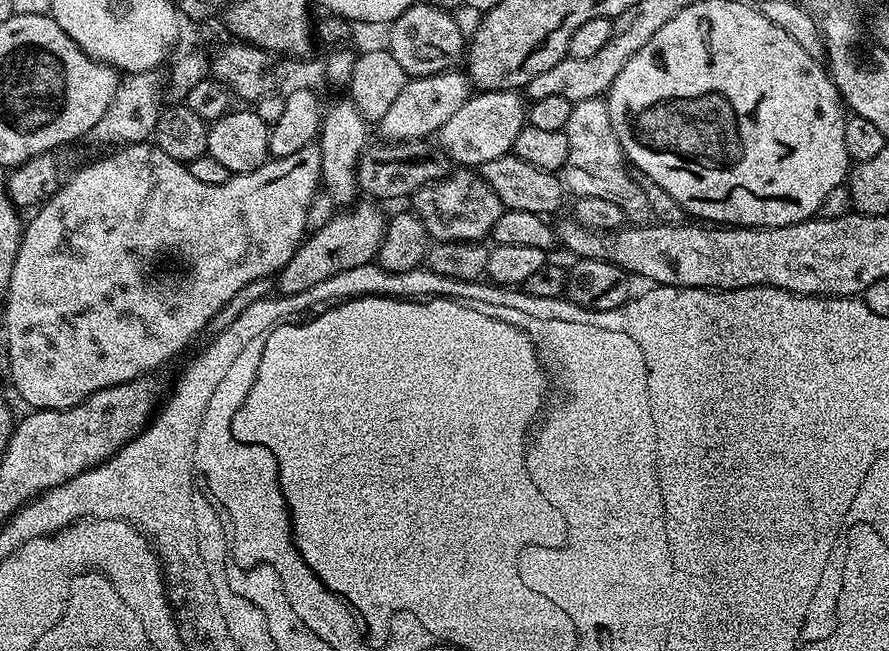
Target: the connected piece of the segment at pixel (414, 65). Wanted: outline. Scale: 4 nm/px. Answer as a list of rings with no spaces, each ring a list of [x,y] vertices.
[[[414,2],[397,20],[387,25],[387,52],[392,55],[394,62],[402,66],[404,73],[411,77],[429,76],[439,72],[455,69],[461,63],[466,52],[466,32],[460,29],[453,13],[446,8],[439,8],[430,2]]]

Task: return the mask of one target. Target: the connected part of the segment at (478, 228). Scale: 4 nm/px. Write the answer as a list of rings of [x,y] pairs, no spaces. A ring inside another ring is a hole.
[[[464,166],[457,167],[451,174],[443,176],[433,184],[422,186],[411,197],[410,203],[412,203],[410,204],[411,211],[416,213],[416,217],[426,226],[429,237],[436,242],[483,241],[485,238],[491,237],[492,227],[505,211],[504,203],[500,201],[498,194],[494,194],[494,190],[490,190],[490,186],[482,179],[479,171],[469,170]]]

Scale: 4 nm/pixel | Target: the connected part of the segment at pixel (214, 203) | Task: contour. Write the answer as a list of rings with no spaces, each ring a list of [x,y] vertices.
[[[155,143],[130,144],[117,147],[109,156],[80,168],[69,175],[60,188],[48,200],[31,213],[32,221],[22,228],[18,258],[14,258],[14,270],[10,274],[10,286],[3,293],[4,340],[8,343],[8,372],[16,392],[29,405],[29,409],[68,408],[104,387],[129,383],[140,377],[155,373],[155,368],[172,360],[192,339],[196,332],[203,333],[218,310],[234,294],[250,282],[264,276],[275,277],[294,258],[304,243],[306,233],[306,210],[310,210],[310,198],[321,187],[320,150],[315,143],[306,145],[296,154],[286,154],[268,159],[258,170],[229,175],[222,186],[205,186],[190,174],[187,166],[166,154]]]

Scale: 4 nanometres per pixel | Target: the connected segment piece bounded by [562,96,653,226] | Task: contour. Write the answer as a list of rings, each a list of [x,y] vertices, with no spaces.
[[[595,96],[575,101],[564,133],[566,142],[570,142],[570,154],[566,154],[562,169],[565,189],[571,195],[573,192],[576,196],[589,196],[592,200],[605,200],[606,203],[613,204],[628,219],[625,221],[633,225],[649,223],[653,219],[652,200],[648,197],[647,190],[639,184],[641,181],[630,171],[630,165],[618,142],[618,134],[614,134],[614,126],[610,126],[607,99]]]

